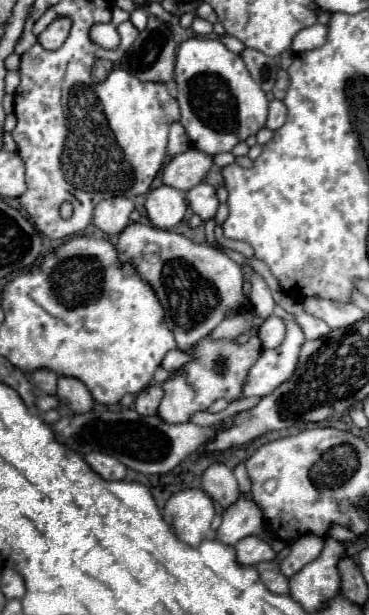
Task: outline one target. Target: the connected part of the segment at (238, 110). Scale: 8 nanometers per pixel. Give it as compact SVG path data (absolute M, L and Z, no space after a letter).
M191 37L181 43L175 65L177 101L181 123L191 145L207 155L231 151L237 141L255 135L267 121L267 97L249 77L241 55L231 53L221 41L209 37Z

